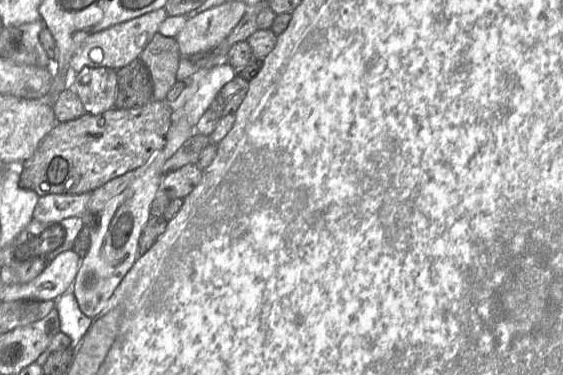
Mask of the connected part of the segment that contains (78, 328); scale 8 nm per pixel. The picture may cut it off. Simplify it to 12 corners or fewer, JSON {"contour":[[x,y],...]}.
{"contour":[[71,290],[54,301],[60,330],[74,351],[92,318],[82,313]]}

